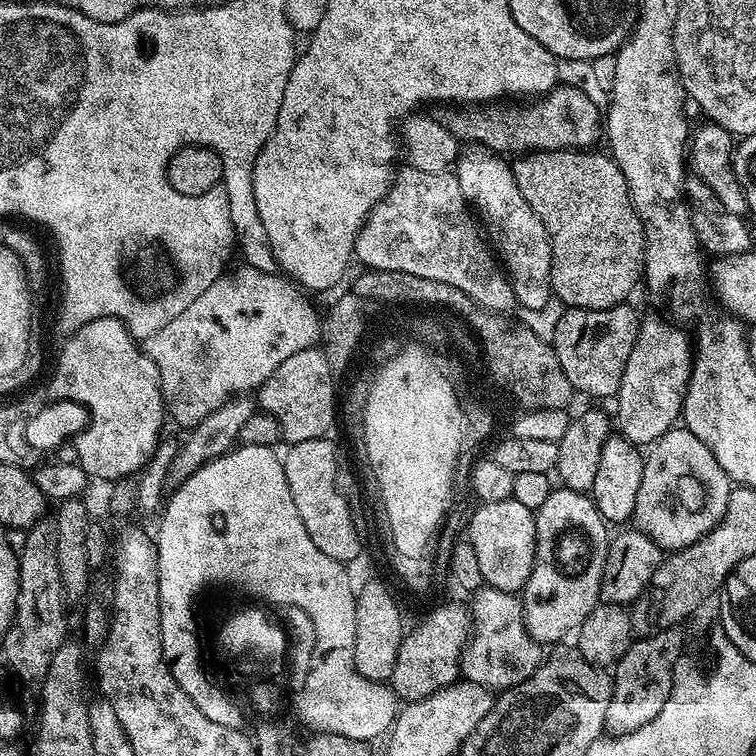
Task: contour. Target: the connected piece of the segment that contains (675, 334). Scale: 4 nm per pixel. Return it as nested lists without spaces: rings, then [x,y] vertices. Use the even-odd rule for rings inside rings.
[[[645,315],[641,319],[636,345],[630,350],[630,358],[626,358],[620,390],[614,397],[615,427],[619,435],[637,446],[655,444],[681,419],[684,395],[692,373],[694,344],[689,333],[687,336],[683,327],[661,316]]]

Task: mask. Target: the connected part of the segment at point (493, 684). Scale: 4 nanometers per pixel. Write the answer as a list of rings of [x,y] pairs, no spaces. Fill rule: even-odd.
[[[497,588],[475,589],[470,603],[474,621],[470,643],[464,649],[462,676],[493,690],[513,688],[540,669],[546,659],[545,649],[526,630],[524,605],[519,595]]]

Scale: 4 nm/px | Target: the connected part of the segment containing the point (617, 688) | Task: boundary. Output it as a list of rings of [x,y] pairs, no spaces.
[[[680,626],[661,628],[655,634],[633,639],[626,654],[622,654],[622,658],[614,665],[610,710],[606,710],[604,727],[609,733],[625,736],[658,718],[658,710],[662,710],[670,698],[678,658],[686,652],[684,630]]]

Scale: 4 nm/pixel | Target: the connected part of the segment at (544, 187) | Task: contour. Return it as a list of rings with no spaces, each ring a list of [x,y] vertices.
[[[560,148],[557,152],[529,152],[511,161],[514,182],[518,182],[518,190],[522,190],[522,198],[530,202],[530,210],[542,218],[542,226],[546,226],[546,234],[552,243],[552,278],[550,281],[550,292],[553,297],[561,300],[564,308],[589,308],[590,310],[602,310],[612,308],[616,304],[625,303],[628,295],[635,290],[636,284],[641,283],[644,270],[644,227],[640,221],[640,215],[634,210],[630,190],[622,170],[616,165],[611,155],[600,150],[573,150],[571,148]]]

